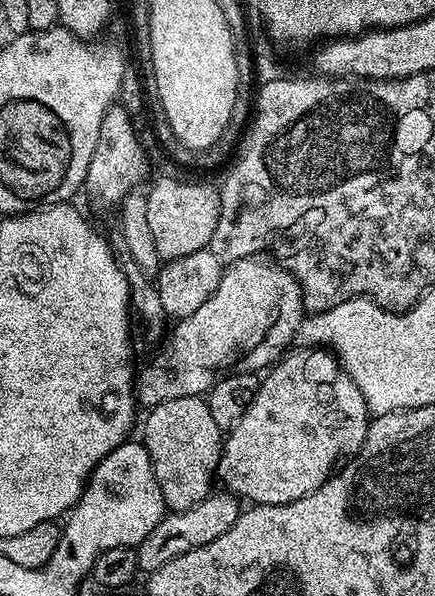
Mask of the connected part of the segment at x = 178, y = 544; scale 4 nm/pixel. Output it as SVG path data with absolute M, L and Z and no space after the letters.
M225 490L211 491L209 496L196 502L196 506L183 512L167 511L160 523L152 530L152 534L148 534L148 538L144 538L141 544L137 545L139 569L149 574L160 566L172 562L172 558L180 554L188 554L188 550L196 550L196 546L208 546L208 542L220 538L220 534L224 534L224 530L228 530L228 526L236 522L239 511L239 497Z

